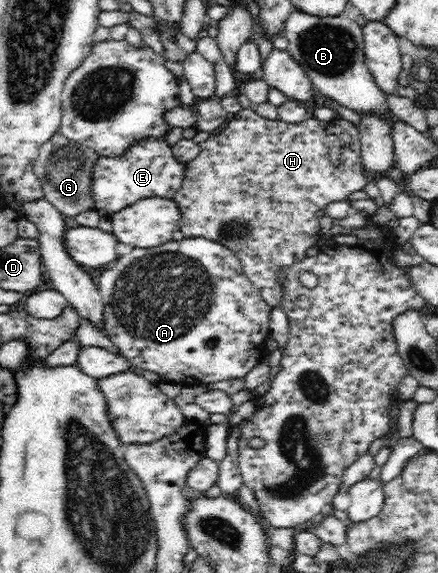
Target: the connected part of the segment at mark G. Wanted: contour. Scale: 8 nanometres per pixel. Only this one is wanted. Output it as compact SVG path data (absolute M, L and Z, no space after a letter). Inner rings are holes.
M57 131L45 142L38 153L33 170L41 181L44 202L49 202L65 217L74 217L81 212L94 209L90 191L92 168L97 164L99 155L92 149L82 148L77 142L67 139Z

